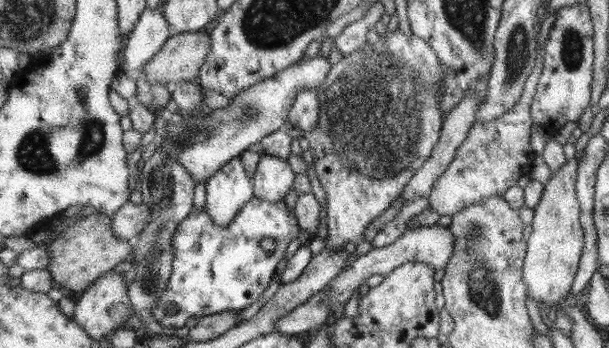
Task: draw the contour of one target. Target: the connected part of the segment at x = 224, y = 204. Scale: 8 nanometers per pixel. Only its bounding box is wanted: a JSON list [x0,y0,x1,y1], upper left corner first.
[204,157,254,227]

